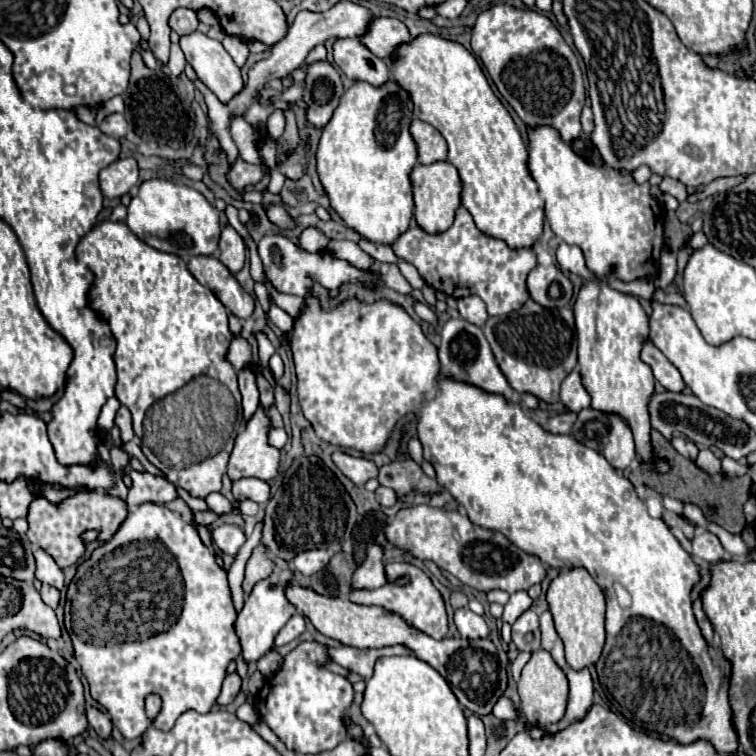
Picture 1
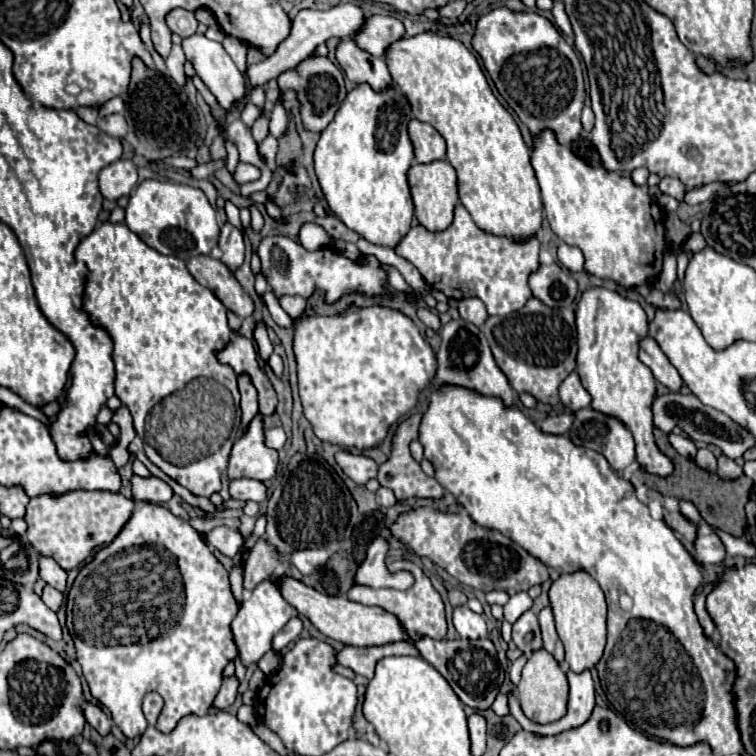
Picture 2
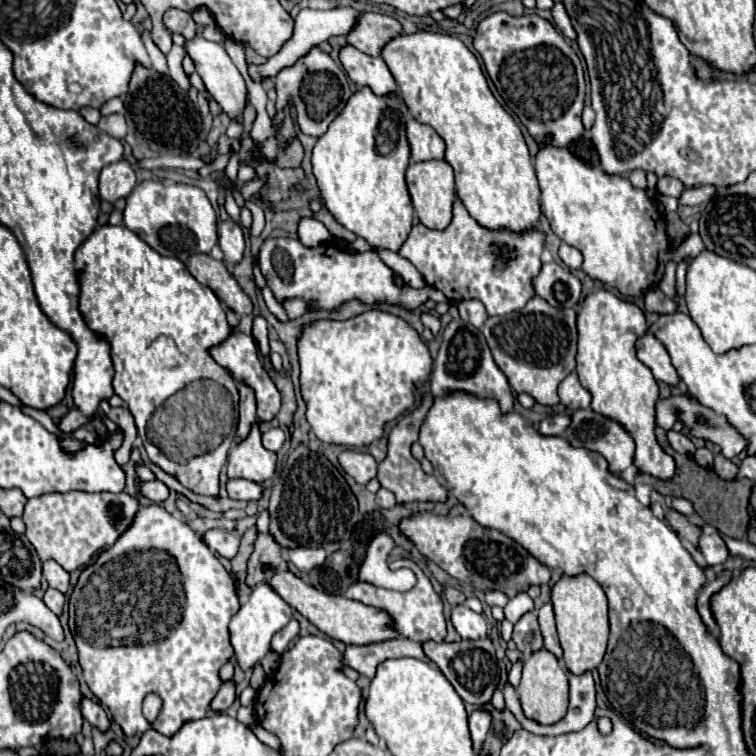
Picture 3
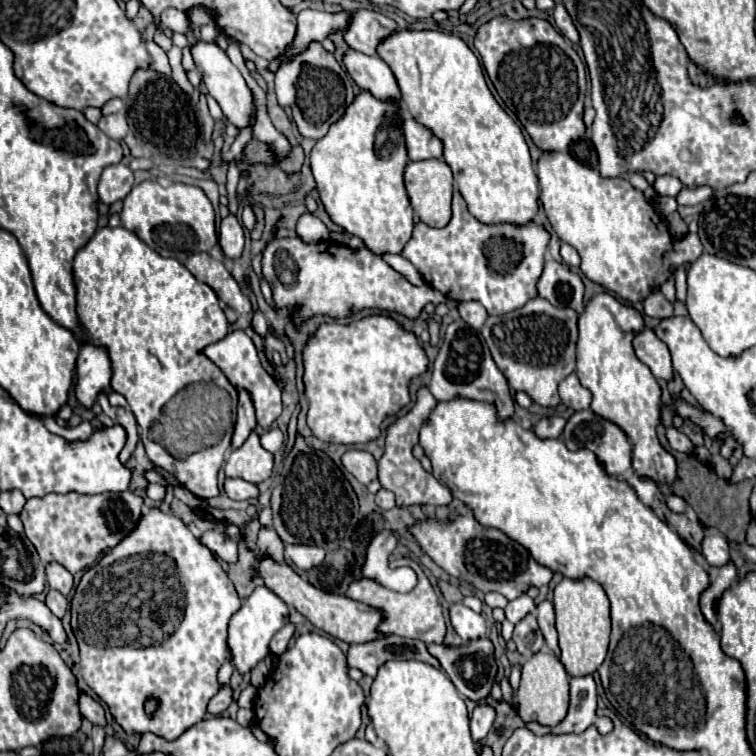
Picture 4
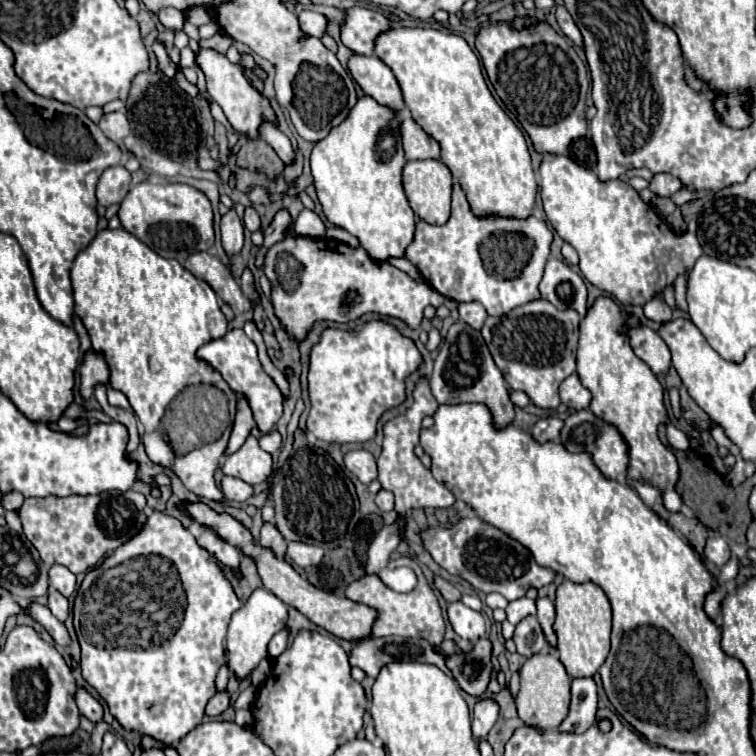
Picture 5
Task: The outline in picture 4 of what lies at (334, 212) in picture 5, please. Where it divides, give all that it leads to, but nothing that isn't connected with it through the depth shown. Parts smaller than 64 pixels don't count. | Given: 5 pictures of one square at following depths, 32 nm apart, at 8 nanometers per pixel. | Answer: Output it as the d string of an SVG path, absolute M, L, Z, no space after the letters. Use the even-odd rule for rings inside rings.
M362 90L344 112L344 118L334 122L328 134L316 142L310 156L318 194L330 218L362 238L366 248L378 256L384 252L400 254L414 226L414 212L404 188L408 152L400 112L398 102L380 100Z

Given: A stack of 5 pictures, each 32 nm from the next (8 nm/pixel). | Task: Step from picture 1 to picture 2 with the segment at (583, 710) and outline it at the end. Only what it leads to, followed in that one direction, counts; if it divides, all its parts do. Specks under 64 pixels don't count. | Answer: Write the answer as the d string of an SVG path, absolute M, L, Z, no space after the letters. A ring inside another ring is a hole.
M568 670L568 682L570 682L570 700L568 700L568 712L564 718L560 718L558 722L554 724L536 724L532 720L528 720L524 716L524 712L520 710L520 704L518 700L508 694L510 698L510 710L512 710L512 716L520 722L520 726L528 732L538 732L538 734L544 734L544 736L554 736L554 734L560 734L564 730L570 730L570 728L576 728L580 724L584 724L588 718L590 718L590 712L592 708L596 706L594 704L594 682L592 682L592 676L588 670L576 674L572 670Z

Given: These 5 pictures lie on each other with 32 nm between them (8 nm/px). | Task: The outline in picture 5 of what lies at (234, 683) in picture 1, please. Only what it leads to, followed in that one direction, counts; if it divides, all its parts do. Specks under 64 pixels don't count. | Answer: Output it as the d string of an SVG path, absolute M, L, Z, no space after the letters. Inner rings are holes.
M224 690L224 692L218 692L216 696L210 698L208 706L206 706L206 714L208 716L218 716L222 714L226 708L230 706L230 694Z

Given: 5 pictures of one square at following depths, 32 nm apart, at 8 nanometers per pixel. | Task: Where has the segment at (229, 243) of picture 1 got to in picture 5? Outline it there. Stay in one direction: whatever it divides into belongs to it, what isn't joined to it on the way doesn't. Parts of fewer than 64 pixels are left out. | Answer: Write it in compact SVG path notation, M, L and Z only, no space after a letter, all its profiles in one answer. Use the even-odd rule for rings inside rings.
M230 210L228 214L222 216L220 234L222 234L222 248L226 250L228 256L234 256L242 250L242 246L244 246L244 226L242 226L242 220L238 218L236 210Z

